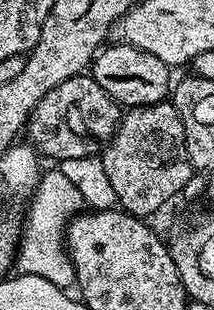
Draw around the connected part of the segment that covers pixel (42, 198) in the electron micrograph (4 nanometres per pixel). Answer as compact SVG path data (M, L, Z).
M50 170L38 179L38 186L29 199L28 220L20 232L16 270L28 276L44 276L48 284L63 288L75 285L74 265L66 248L68 223L83 209L82 190L62 170Z

